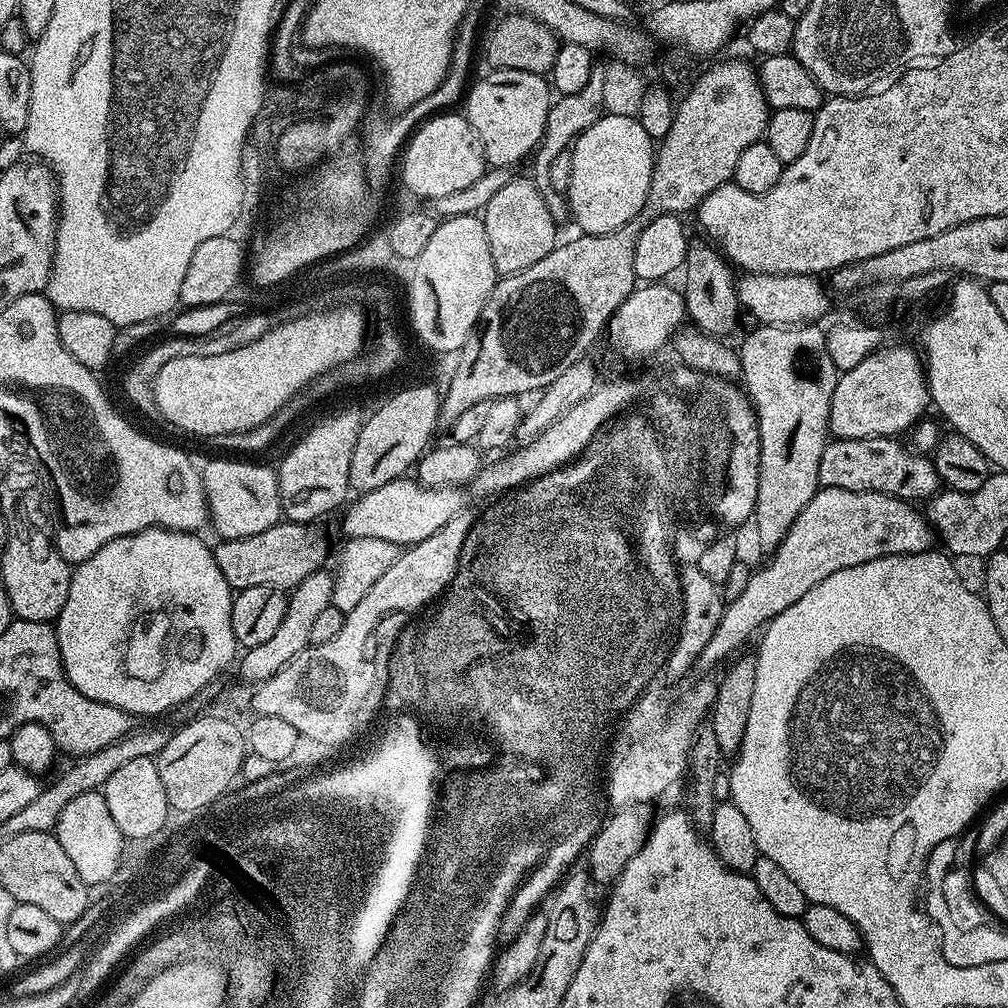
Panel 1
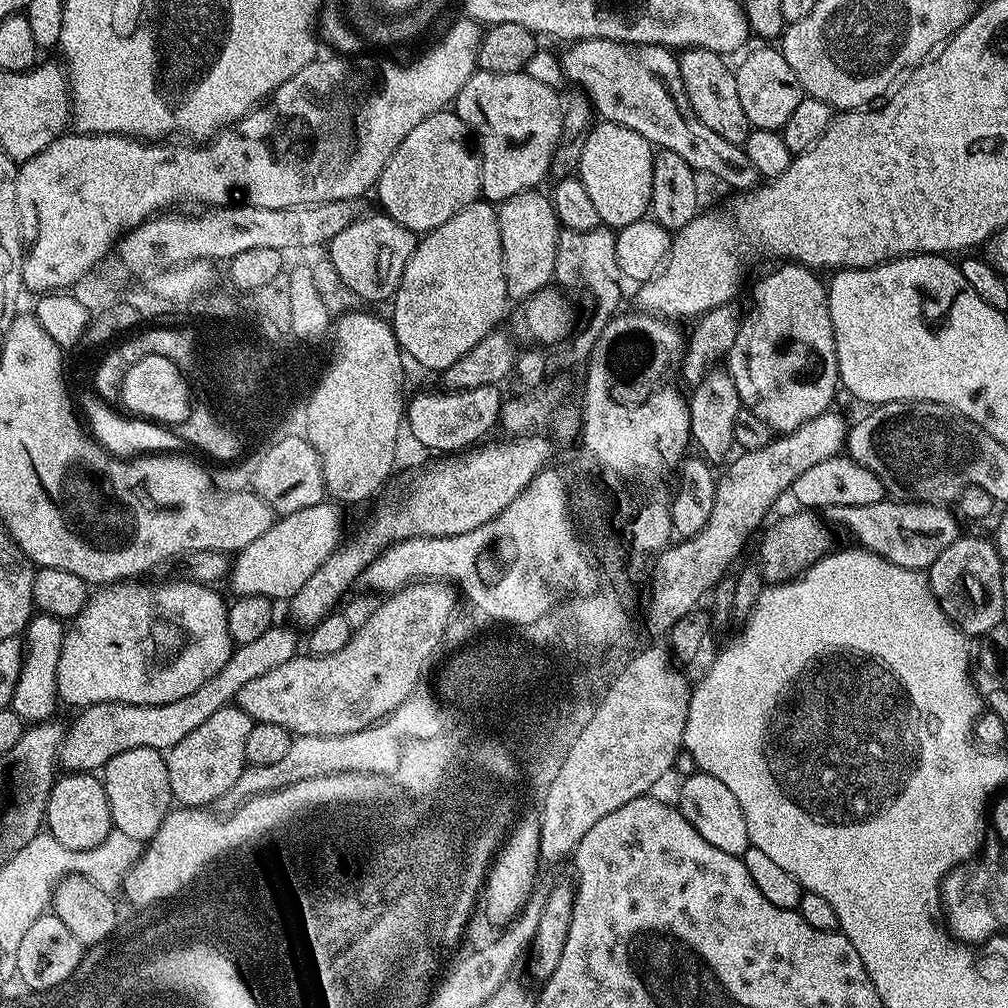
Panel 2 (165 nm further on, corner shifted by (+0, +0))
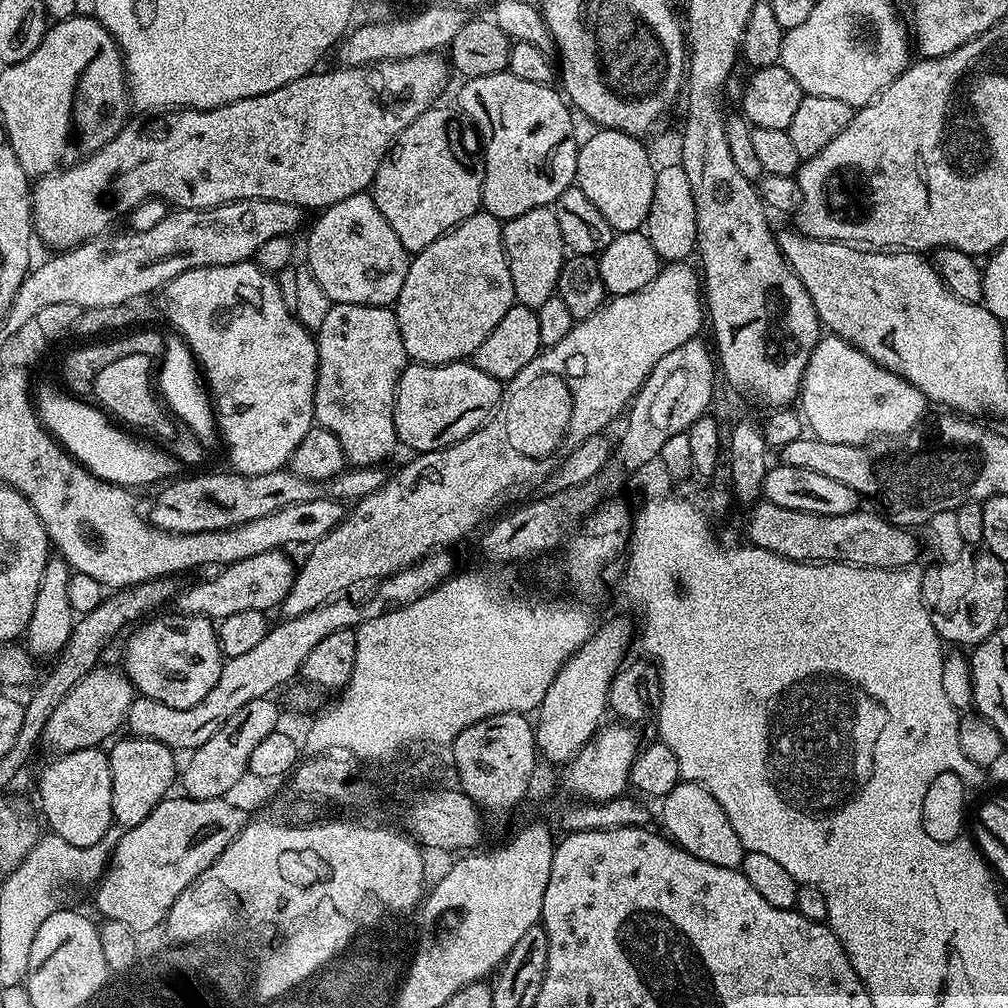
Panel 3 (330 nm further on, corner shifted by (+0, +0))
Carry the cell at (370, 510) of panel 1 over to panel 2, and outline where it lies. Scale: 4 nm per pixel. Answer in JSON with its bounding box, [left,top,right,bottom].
[230,502,342,602]

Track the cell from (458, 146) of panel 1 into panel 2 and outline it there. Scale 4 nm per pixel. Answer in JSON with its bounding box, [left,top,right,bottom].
[374,110,482,234]

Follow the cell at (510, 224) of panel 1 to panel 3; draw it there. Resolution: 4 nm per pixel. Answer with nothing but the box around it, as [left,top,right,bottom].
[502,207,566,309]

